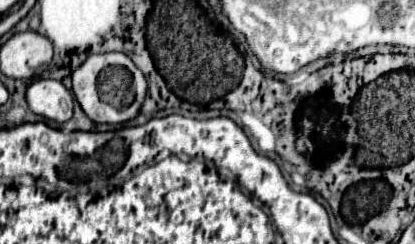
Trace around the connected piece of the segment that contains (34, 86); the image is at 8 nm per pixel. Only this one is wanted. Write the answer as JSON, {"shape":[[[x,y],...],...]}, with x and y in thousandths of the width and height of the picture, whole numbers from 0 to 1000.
{"shape":[[[94,324],[65,357],[70,447],[108,488],[157,504],[176,471],[176,389],[147,332]]]}

